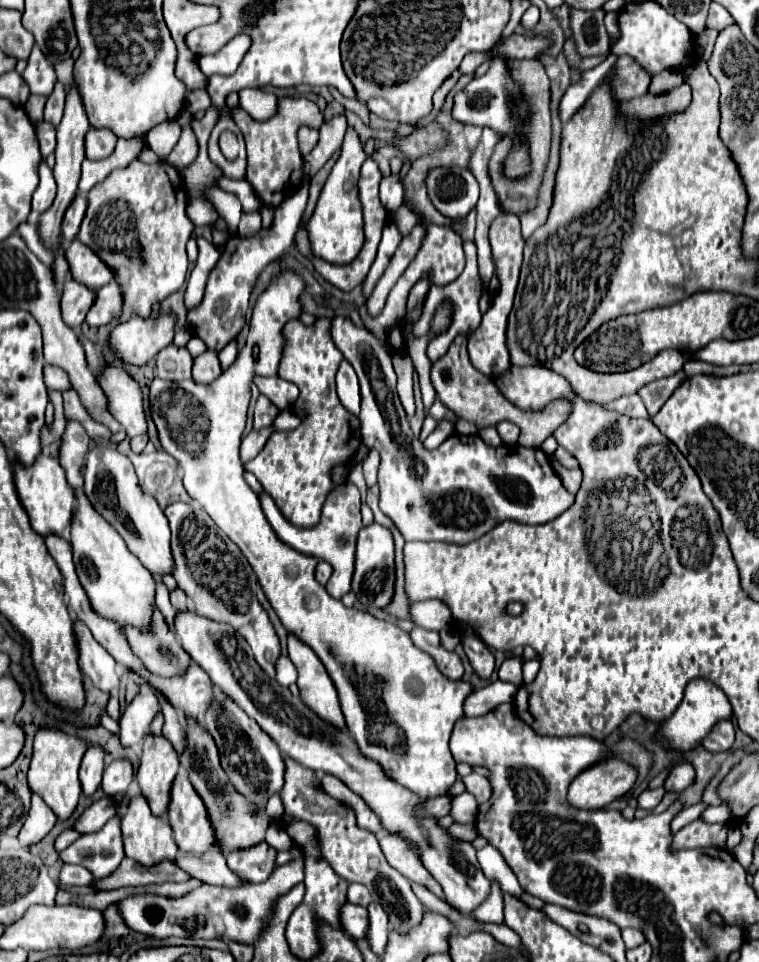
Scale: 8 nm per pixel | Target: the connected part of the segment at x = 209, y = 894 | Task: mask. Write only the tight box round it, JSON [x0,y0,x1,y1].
[117,857,304,944]

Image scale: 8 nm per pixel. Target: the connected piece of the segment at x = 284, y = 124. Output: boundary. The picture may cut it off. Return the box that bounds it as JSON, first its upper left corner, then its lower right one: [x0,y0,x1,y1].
[231,96,323,208]

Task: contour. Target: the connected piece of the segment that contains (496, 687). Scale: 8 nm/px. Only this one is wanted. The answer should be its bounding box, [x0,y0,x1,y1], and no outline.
[465,680,517,716]

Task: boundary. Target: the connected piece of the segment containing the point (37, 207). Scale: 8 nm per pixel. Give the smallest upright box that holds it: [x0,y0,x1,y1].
[29,160,57,222]

